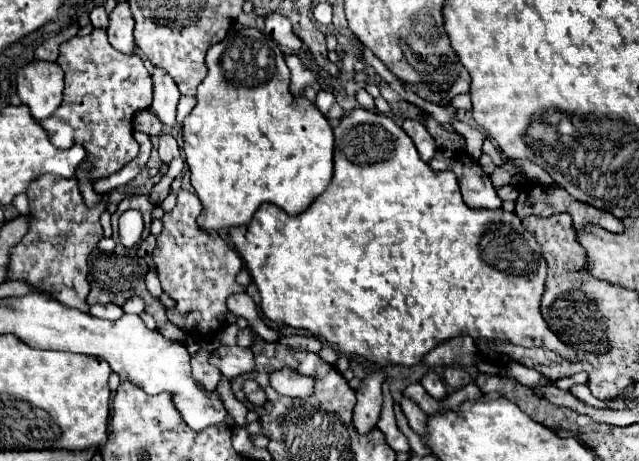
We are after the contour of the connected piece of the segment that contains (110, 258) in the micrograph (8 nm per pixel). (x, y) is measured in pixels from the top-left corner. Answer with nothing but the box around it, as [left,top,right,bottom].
[88,248,184,340]

